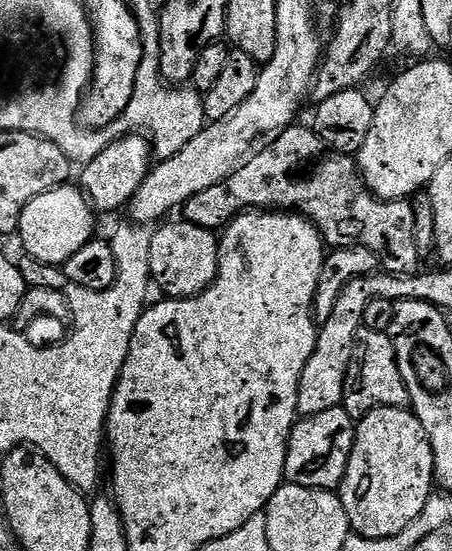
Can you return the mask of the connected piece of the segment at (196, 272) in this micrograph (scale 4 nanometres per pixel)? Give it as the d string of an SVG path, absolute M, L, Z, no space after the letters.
M185 220L177 221L167 221L152 233L150 276L153 285L157 289L159 286L166 293L163 295L167 299L194 298L197 294L202 294L216 280L220 238L213 230L205 230Z

